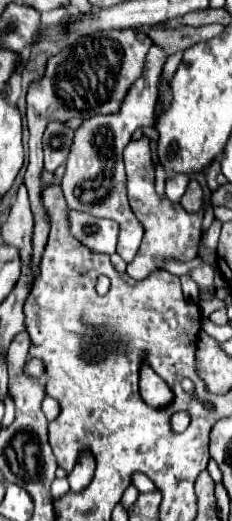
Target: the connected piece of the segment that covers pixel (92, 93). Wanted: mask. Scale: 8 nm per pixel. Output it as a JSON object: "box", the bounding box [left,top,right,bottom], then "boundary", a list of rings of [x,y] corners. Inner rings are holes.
{"box":[24,29,152,273],"boundary":[[[134,29],[120,31],[96,31],[92,35],[78,37],[74,43],[66,45],[58,55],[50,57],[46,63],[44,77],[34,81],[28,87],[28,131],[30,131],[30,163],[24,175],[24,183],[30,193],[32,213],[34,213],[34,255],[32,265],[34,273],[38,273],[38,263],[48,237],[48,217],[40,203],[42,191],[42,133],[50,121],[66,121],[82,115],[82,99],[88,99],[88,111],[94,113],[114,113],[120,111],[120,103],[126,97],[126,91],[134,85],[134,81],[144,73],[146,55],[152,47],[152,39],[146,33]]]}

